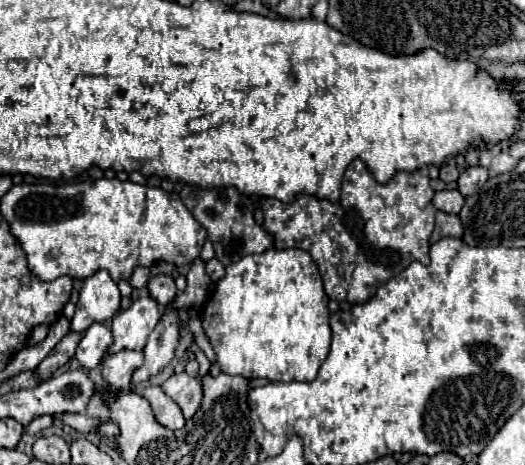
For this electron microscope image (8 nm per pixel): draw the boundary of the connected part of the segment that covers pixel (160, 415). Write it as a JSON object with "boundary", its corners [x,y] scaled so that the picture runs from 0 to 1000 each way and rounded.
{"boundary":[[[286,826],[286,830],[270,834],[267,847],[286,865],[290,886],[297,895],[297,908],[309,912],[312,920],[320,920],[320,925],[343,925],[354,912],[354,903],[347,895],[347,882],[339,877],[339,869],[324,852],[316,852],[305,830]]]}

